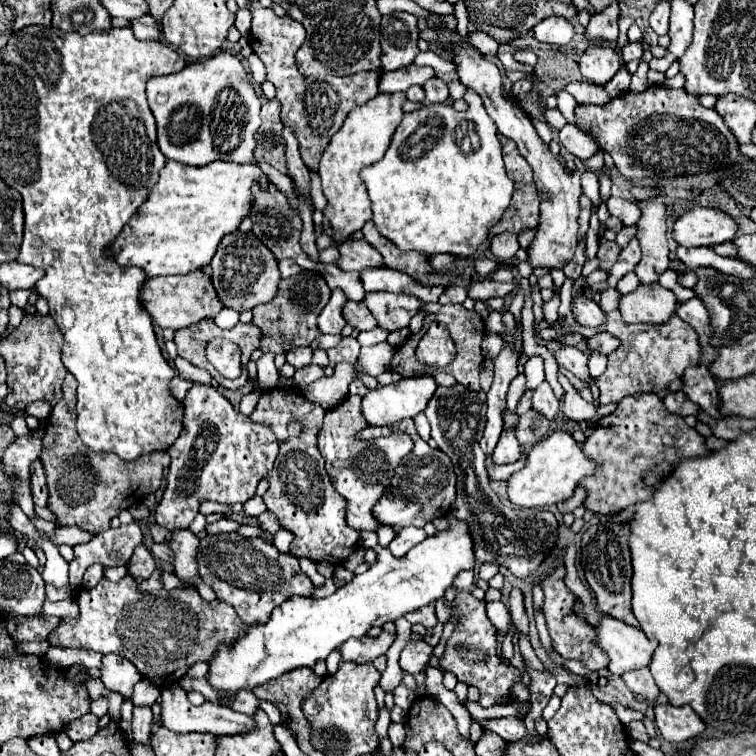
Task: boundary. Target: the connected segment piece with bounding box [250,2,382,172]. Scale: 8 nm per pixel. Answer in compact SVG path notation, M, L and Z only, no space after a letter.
M250 2L252 12L252 28L250 28L250 46L254 54L260 56L260 60L266 66L266 80L276 86L276 98L282 102L282 122L288 124L300 142L300 156L306 162L306 166L316 172L316 166L332 140L332 136L342 128L348 112L360 104L366 104L374 96L380 94L380 72L382 70L370 70L370 72L358 72L352 76L342 78L340 94L334 90L334 86L326 80L308 78L298 72L296 66L296 52L306 40L304 26L300 22L294 22L292 18L284 16L278 18L272 8L262 8L260 2Z

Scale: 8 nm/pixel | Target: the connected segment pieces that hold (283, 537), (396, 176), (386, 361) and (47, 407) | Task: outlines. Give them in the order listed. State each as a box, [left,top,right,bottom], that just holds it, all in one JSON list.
[[274,528,294,554],[360,94,514,256],[360,342,394,376],[24,400,52,420]]

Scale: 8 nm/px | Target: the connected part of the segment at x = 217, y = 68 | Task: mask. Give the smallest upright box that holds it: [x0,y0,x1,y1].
[146,52,260,166]

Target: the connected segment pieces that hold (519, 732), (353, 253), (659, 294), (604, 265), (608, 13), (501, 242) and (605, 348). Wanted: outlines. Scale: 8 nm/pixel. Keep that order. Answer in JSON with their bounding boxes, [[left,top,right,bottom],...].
[[480,718,526,742],[338,240,384,272],[620,284,676,326],[596,238,622,272],[586,2,622,42],[490,232,518,258],[586,334,620,354]]

